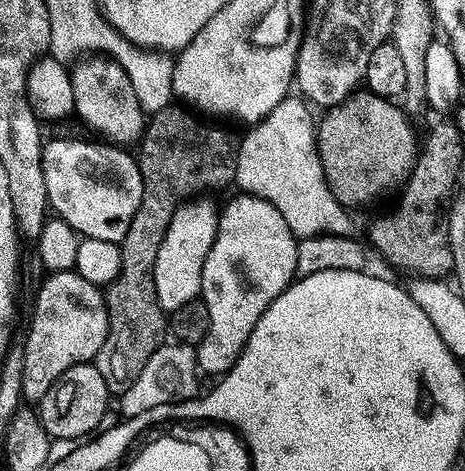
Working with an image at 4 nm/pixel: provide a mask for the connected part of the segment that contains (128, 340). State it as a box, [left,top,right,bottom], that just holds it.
[95,104,238,395]

